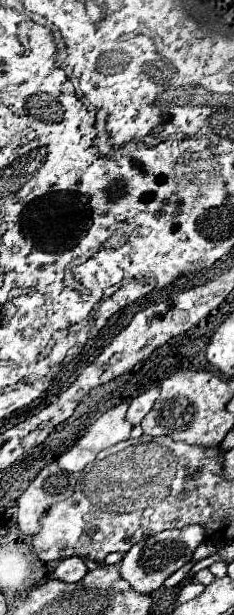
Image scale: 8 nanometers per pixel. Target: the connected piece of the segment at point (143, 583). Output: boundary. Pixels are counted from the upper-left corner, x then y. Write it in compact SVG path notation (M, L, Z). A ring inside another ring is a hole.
M185 526L183 530L165 530L155 534L153 538L141 540L135 544L125 558L121 560L121 576L129 582L129 586L139 594L151 594L153 590L161 588L163 582L179 570L183 564L187 564L195 552L195 548L203 542L205 530L201 526Z

